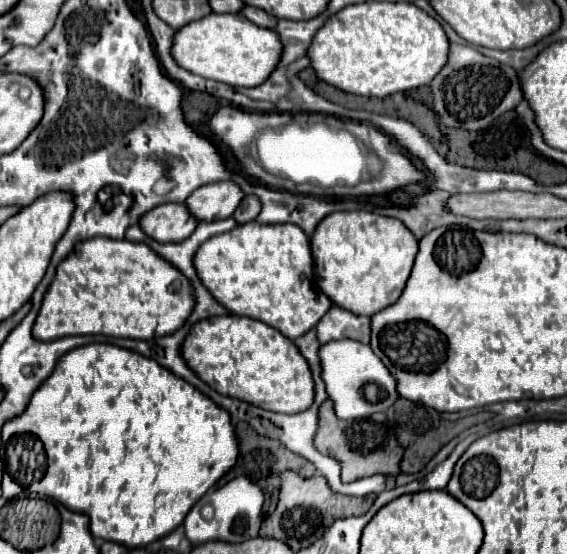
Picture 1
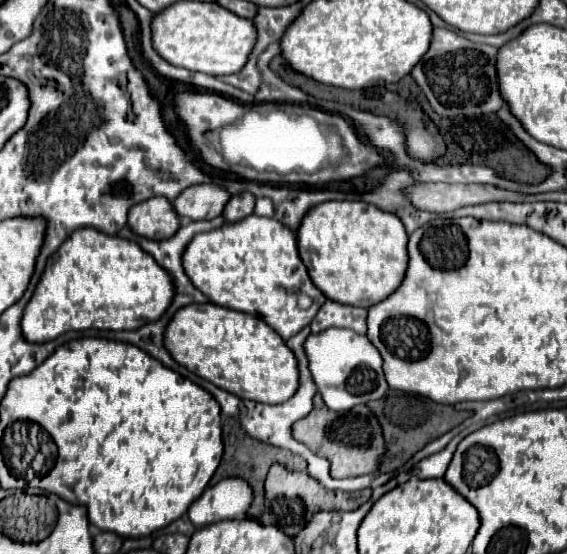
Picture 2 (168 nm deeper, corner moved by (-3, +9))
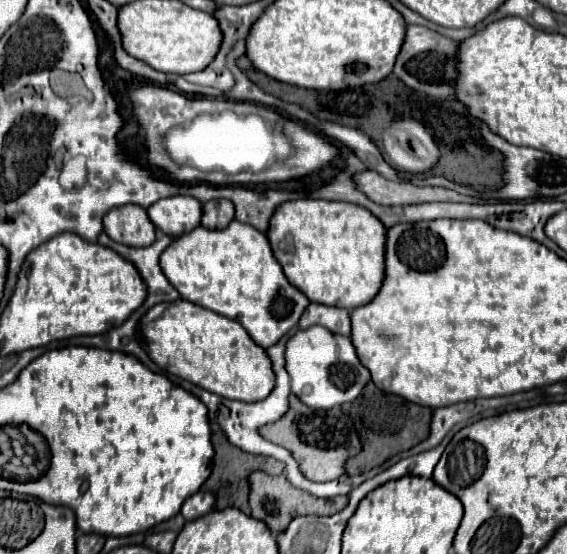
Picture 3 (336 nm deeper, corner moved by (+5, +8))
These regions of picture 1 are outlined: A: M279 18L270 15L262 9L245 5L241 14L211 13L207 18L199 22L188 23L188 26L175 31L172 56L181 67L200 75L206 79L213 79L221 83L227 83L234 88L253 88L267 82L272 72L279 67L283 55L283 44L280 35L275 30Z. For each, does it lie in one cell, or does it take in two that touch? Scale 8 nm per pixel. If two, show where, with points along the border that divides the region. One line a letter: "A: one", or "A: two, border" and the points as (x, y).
A: two, border (240, 14), (243, 14), (260, 26), (274, 29)

